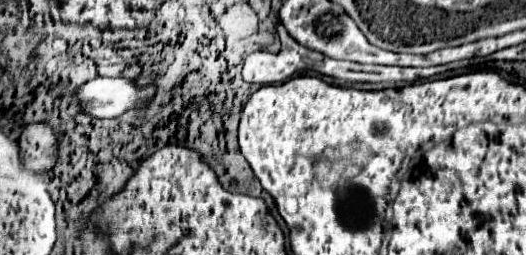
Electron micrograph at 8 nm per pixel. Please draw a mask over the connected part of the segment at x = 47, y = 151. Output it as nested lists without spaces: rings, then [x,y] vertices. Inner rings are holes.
[[[45,123],[27,125],[19,137],[19,145],[21,145],[21,155],[31,155],[29,163],[31,171],[41,173],[53,167],[57,155],[57,139],[49,125]]]

